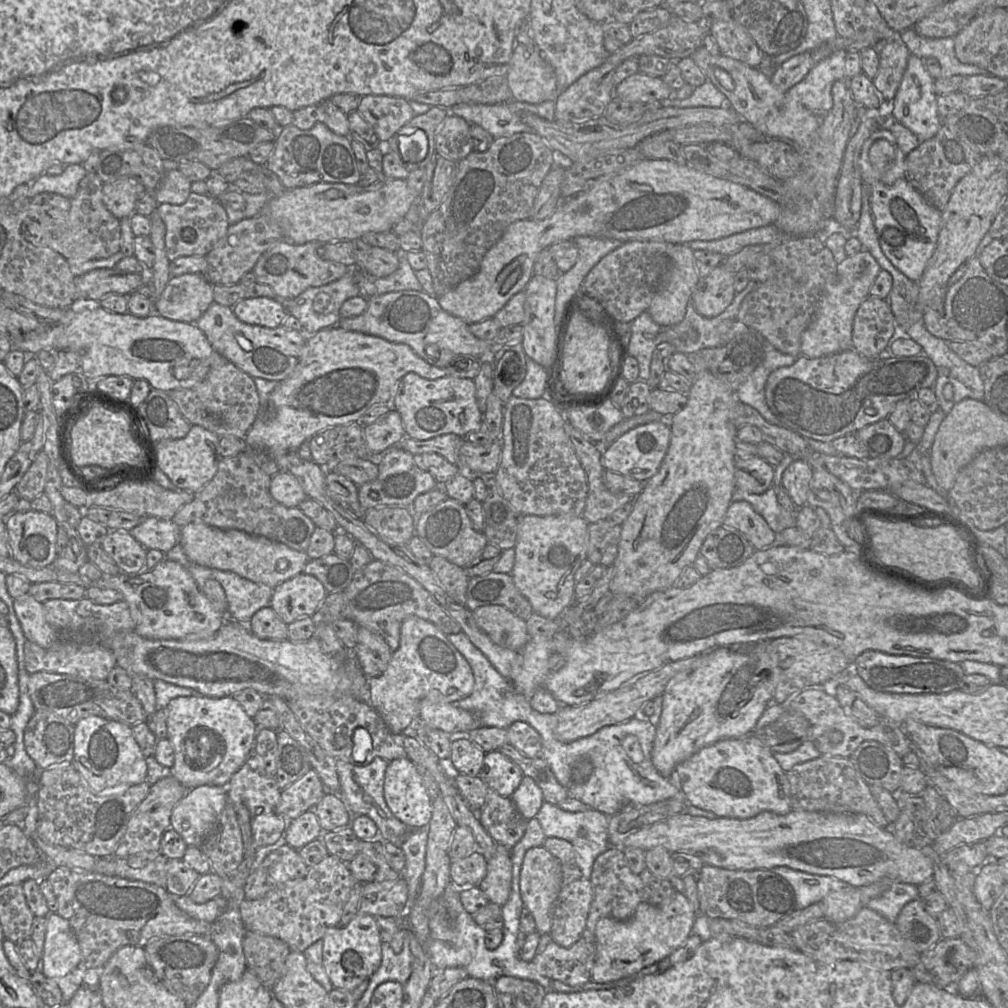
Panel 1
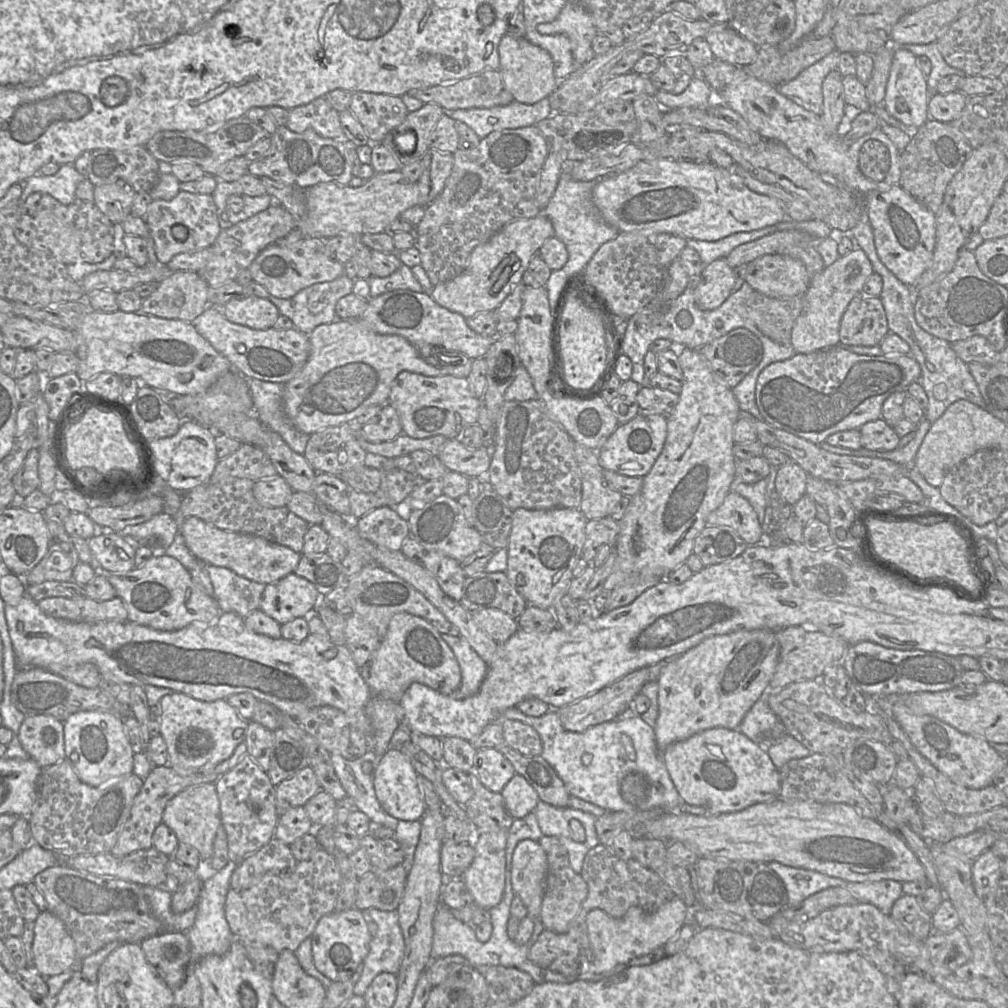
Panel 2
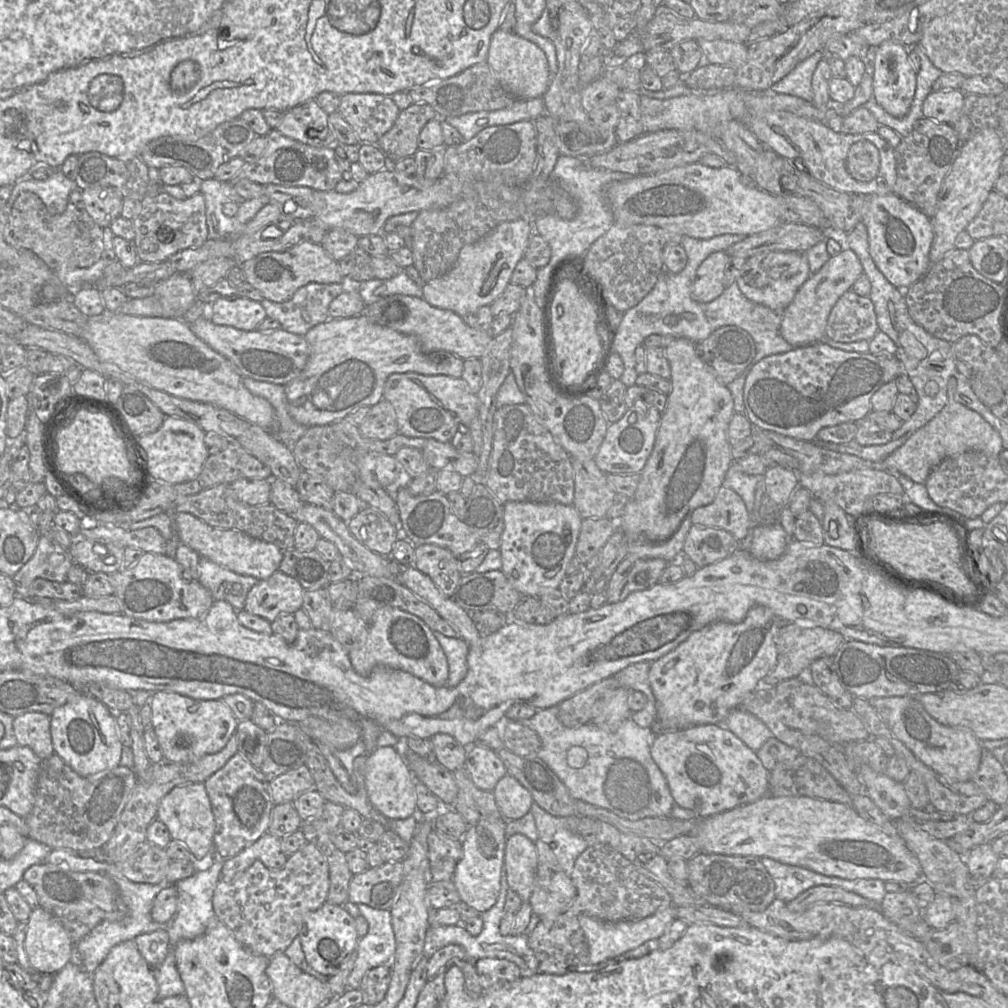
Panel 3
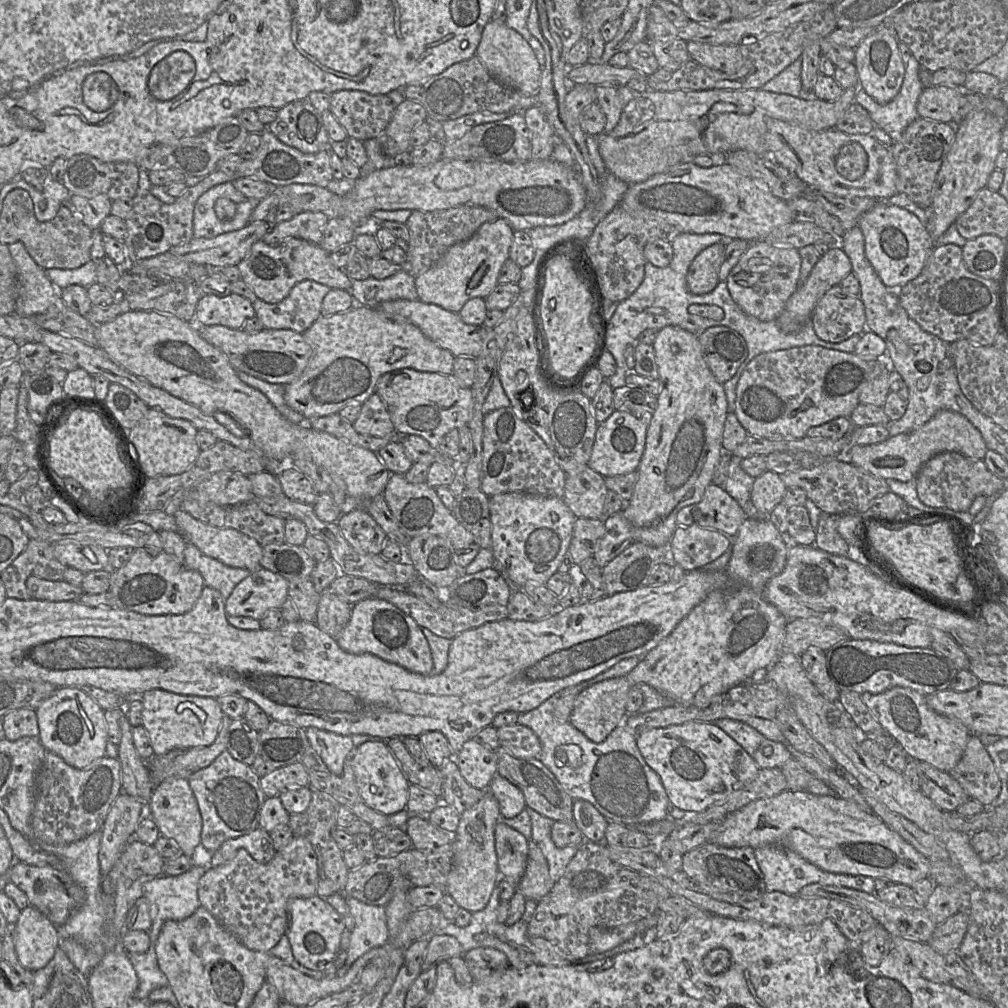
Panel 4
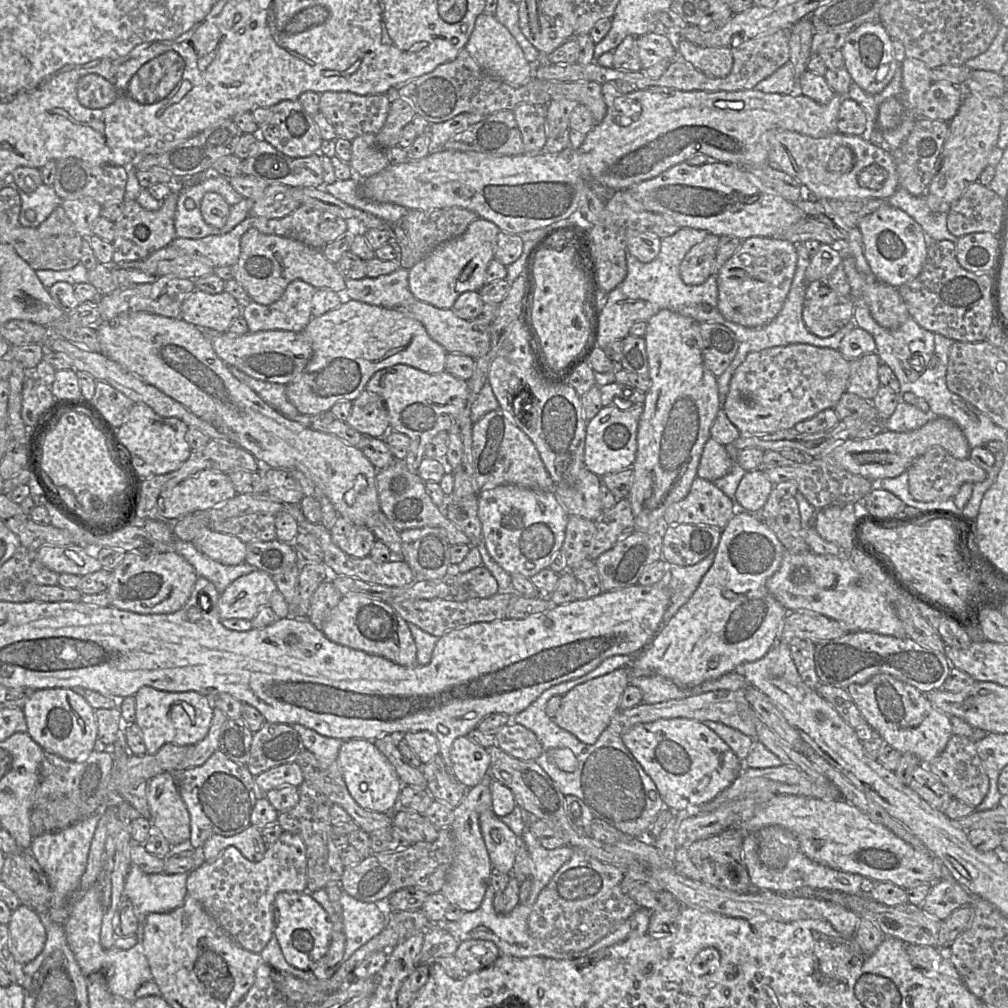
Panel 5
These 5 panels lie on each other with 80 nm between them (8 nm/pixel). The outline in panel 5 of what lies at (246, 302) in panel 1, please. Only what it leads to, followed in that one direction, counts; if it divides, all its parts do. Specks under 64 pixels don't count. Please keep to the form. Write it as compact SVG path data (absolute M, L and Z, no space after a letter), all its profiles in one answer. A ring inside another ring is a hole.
M196 289L182 303L180 318L195 326L224 333L232 321L241 316L243 308L227 292L209 294Z

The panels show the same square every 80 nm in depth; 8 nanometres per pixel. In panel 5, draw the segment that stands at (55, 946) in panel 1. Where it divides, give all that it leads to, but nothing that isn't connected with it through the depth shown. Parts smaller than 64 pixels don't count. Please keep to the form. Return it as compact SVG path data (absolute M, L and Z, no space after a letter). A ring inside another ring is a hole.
M26 905L13 910L9 928L9 948L21 964L34 960L43 950L47 933L43 917Z

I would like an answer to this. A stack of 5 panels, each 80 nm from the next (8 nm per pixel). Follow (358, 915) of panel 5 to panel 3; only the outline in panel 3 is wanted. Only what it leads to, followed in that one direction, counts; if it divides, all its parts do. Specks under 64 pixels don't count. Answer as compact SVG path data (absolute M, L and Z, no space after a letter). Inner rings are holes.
M356 904L356 905L358 907L360 915L363 916L368 922L368 931L364 936L360 937L358 941L356 959L354 961L348 961L346 963L346 967L344 969L341 969L341 970L347 970L350 974L350 977L347 983L347 990L359 989L363 976L370 969L378 966L382 966L382 965L387 965L389 968L391 968L391 958L393 957L396 950L396 941L395 941L394 931L392 928L390 911L383 910L383 909L376 909L365 904Z

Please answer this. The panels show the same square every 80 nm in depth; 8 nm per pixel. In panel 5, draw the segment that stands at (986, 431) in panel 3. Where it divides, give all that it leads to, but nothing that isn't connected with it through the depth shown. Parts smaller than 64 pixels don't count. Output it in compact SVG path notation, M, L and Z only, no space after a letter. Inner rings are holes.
M940 417L913 431L883 430L873 438L848 439L820 458L853 474L871 481L879 481L901 475L919 456L933 446L941 446L950 455L958 459L969 458L971 450L959 426L950 419Z

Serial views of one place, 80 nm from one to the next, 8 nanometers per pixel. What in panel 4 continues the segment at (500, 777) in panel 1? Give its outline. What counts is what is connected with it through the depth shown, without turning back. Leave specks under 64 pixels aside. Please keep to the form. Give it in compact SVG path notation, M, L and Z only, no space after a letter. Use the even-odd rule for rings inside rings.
M466 741L455 756L455 763L465 780L474 788L487 790L497 774L497 758L494 751L476 743Z

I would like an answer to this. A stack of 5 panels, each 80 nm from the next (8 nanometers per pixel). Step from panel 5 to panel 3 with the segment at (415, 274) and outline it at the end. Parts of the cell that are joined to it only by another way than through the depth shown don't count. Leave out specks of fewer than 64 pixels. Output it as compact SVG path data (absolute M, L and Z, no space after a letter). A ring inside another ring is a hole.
M520 218L500 223L477 242L464 246L450 271L425 282L422 285L422 298L432 306L451 310L461 317L482 306L489 306L510 283L512 273L523 259L533 233L532 219Z

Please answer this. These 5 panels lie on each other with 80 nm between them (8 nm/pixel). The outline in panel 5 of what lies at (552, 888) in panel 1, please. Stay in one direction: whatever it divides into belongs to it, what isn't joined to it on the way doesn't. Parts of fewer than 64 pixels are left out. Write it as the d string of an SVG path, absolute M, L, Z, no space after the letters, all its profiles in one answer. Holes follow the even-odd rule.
M492 809L482 812L479 821L493 868L510 875L520 847L519 837L496 816Z

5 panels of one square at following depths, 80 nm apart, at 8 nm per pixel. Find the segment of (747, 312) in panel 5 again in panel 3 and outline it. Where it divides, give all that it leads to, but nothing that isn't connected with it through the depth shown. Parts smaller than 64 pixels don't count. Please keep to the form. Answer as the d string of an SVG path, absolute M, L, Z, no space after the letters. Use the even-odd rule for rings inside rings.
M769 251L746 259L735 282L743 295L750 301L775 311L783 311L810 275L808 260L803 252Z

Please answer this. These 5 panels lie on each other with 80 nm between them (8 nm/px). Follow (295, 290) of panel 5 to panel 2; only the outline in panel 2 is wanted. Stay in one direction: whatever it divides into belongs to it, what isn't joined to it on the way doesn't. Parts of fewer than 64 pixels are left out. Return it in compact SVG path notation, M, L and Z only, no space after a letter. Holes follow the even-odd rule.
M343 274L333 281L308 286L289 299L281 300L273 296L270 301L278 308L280 315L290 318L295 328L308 336L317 326L337 319L336 303L340 298L353 293L354 281Z

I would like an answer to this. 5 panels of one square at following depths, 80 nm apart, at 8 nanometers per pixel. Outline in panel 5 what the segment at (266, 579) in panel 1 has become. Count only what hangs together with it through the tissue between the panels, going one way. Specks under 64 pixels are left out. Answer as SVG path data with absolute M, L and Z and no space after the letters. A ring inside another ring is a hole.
M201 529L192 543L206 556L227 565L245 562L246 543L236 536Z

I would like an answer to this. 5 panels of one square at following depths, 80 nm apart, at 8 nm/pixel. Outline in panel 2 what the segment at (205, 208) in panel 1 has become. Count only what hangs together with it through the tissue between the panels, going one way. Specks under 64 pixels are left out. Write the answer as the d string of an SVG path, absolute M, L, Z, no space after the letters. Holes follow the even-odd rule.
M180 191L172 200L152 200L143 219L148 235L153 239L156 257L165 265L179 253L211 246L221 232L217 207L211 194Z

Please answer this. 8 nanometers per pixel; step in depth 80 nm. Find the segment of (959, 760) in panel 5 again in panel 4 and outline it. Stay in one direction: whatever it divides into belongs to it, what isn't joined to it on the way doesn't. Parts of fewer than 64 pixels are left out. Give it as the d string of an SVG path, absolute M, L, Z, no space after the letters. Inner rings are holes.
M971 735L957 765L949 771L970 799L985 808L998 797L1001 782L985 746L976 735Z

